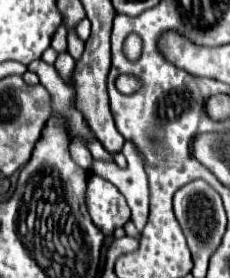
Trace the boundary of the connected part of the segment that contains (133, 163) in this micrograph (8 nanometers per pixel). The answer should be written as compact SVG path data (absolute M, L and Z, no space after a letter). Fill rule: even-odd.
M124 143L122 153L128 159L128 167L120 169L116 163L102 163L94 161L92 173L108 179L118 187L118 191L126 197L128 207L132 209L132 221L142 233L146 221L148 221L148 205L150 205L150 189L148 189L148 177L144 171L144 159L140 151L132 143Z

